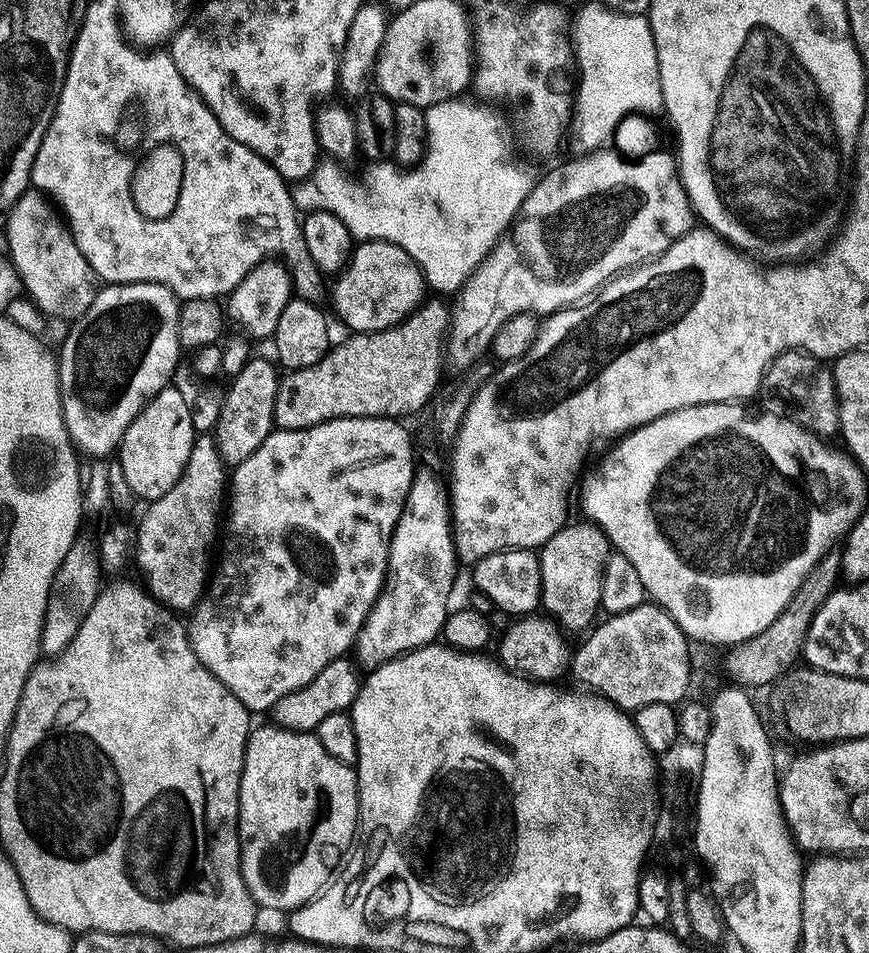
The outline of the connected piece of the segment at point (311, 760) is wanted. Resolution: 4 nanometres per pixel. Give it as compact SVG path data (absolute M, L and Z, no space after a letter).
M267 726L251 733L244 755L244 773L240 783L240 869L244 875L246 886L250 890L252 897L256 899L257 905L261 909L273 908L276 912L291 913L293 908L300 908L303 904L309 904L316 899L325 888L329 887L333 879L332 871L340 864L340 859L344 856L344 851L352 844L352 839L356 836L356 823L362 820L360 814L360 791L356 785L356 770L351 764L338 762L318 742L315 734L310 732L291 732L285 728Z

